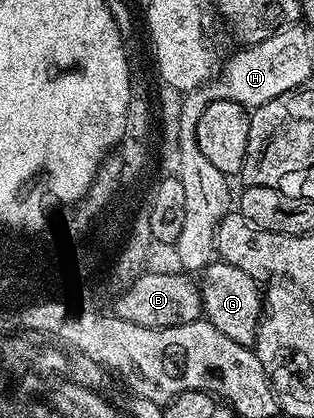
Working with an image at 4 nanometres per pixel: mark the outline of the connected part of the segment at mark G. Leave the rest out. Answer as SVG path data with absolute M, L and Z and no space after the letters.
M216 259L205 266L199 278L200 298L204 304L203 316L222 335L234 339L234 343L252 347L256 343L256 329L260 326L260 318L264 312L264 293L261 282L256 281L246 271L238 271L230 263Z

